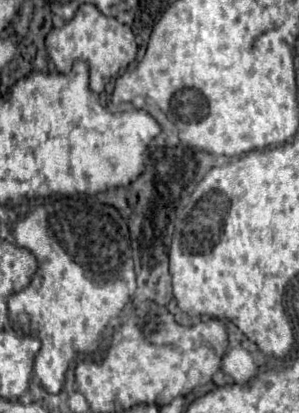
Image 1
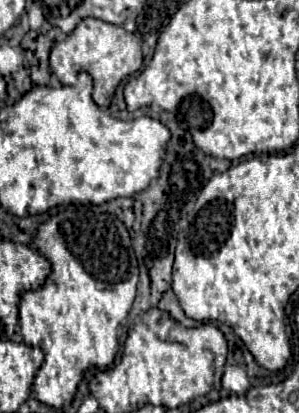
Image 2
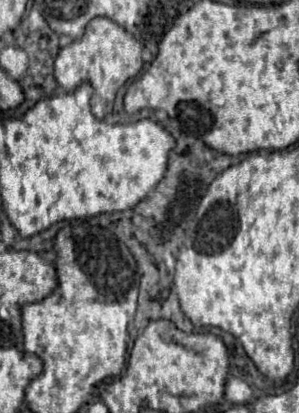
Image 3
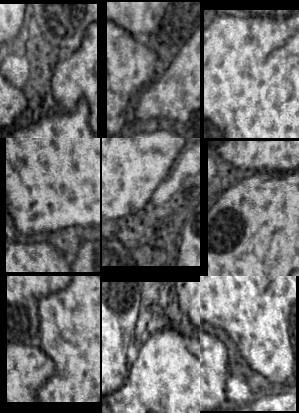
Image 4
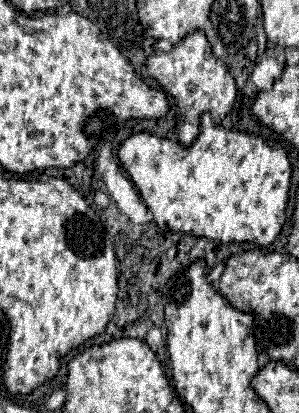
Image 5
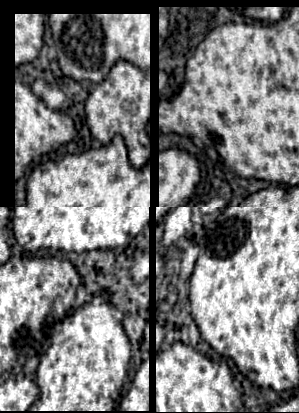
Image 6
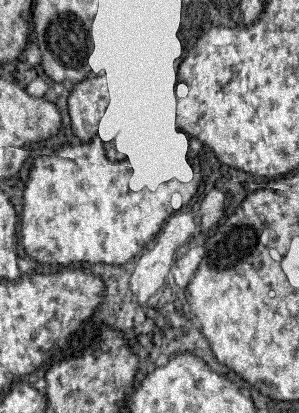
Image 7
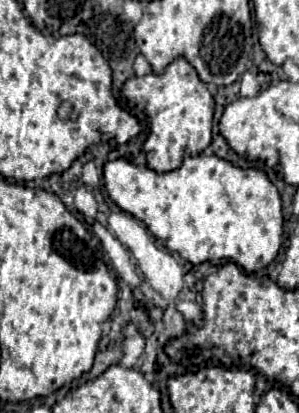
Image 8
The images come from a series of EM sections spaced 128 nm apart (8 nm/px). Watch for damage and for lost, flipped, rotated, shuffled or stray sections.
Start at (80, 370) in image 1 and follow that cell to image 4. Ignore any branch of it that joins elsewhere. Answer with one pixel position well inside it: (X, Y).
(187, 381)

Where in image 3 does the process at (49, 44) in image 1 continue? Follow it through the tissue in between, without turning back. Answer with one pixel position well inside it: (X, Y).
(109, 56)

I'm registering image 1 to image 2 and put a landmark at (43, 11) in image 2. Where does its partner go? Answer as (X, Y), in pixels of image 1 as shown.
(45, 8)

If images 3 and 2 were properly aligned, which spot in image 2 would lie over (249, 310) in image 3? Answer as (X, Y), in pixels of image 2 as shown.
(246, 306)

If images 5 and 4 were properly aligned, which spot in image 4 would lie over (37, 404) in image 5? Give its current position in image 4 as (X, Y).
(262, 398)

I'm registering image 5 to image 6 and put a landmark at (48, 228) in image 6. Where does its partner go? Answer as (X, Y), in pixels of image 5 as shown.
(245, 228)

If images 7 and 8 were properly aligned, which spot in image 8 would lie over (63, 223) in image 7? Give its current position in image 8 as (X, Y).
(244, 219)

